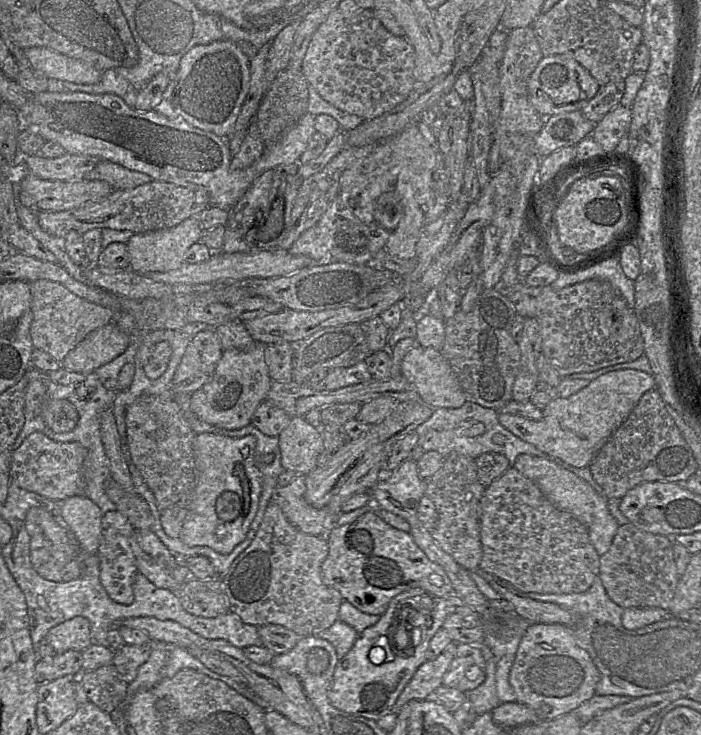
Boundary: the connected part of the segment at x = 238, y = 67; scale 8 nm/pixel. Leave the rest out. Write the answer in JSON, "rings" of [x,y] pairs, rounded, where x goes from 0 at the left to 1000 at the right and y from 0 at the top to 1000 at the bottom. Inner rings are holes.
{"rings":[[[331,56],[280,61],[257,82],[231,137],[218,148],[240,161],[258,159],[271,170],[327,188],[357,118],[357,79]]]}

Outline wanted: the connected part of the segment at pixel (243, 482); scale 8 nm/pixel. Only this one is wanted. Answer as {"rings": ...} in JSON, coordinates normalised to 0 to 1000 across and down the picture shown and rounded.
{"rings":[[[287,589],[277,596],[281,660],[270,684],[257,733],[270,744],[297,743],[314,754],[327,754],[352,729],[368,693],[374,669],[374,645],[364,627],[367,599],[359,592],[345,596]]]}

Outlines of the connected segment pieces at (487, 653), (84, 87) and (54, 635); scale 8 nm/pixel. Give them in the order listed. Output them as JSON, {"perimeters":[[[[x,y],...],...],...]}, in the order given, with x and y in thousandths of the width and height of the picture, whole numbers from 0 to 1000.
{"perimeters":[[[[690,875],[683,879],[692,898],[692,924],[683,933],[665,941],[666,951],[669,951],[682,973],[700,969],[715,956],[708,940],[706,893]]],[[[153,93],[146,97],[144,106],[134,114],[111,114],[100,112],[98,124],[123,125],[131,128],[163,127],[173,132],[178,140],[195,148],[198,121],[177,106],[165,93]]],[[[106,839],[88,846],[68,859],[64,875],[80,888],[98,884],[117,887],[133,876],[128,846],[121,839]]]]}

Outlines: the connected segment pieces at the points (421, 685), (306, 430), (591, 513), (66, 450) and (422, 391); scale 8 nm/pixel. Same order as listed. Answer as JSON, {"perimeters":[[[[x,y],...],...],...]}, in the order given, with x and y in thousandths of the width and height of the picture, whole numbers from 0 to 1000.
{"perimeters":[[[[643,875],[619,897],[602,902],[572,944],[566,950],[556,969],[566,970],[585,952],[605,952],[631,932],[631,924],[638,914],[650,888],[652,875]]],[[[432,566],[417,567],[397,599],[405,639],[437,648],[454,633],[462,605],[461,585],[441,577]]],[[[742,618],[735,624],[732,635],[765,659],[776,675],[793,691],[812,697],[836,716],[840,733],[856,756],[869,748],[883,713],[870,698],[867,680],[857,668],[852,668],[816,641],[783,624],[756,618]]],[[[49,588],[17,616],[16,650],[29,664],[73,680],[91,682],[120,669],[118,629],[123,619],[123,610],[113,601],[81,601],[58,588]]],[[[593,467],[576,484],[571,505],[596,533],[601,544],[619,556],[655,555],[666,546],[646,502],[629,476],[602,472]]]]}

